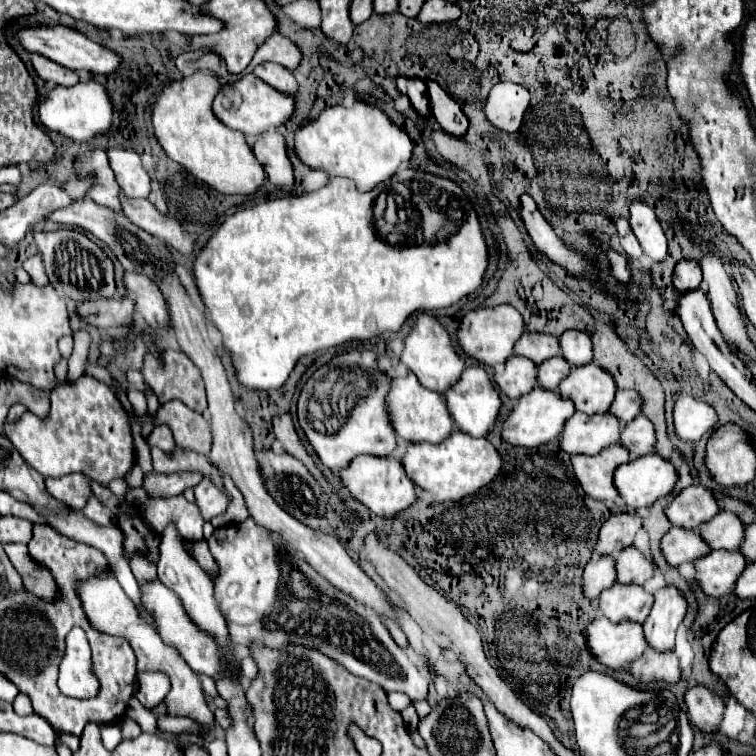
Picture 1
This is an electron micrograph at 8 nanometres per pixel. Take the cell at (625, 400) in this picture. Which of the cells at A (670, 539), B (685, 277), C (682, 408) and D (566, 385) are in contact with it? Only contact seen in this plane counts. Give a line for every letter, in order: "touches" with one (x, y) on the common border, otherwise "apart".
A: apart
B: apart
C: apart
D: touches (612, 400)

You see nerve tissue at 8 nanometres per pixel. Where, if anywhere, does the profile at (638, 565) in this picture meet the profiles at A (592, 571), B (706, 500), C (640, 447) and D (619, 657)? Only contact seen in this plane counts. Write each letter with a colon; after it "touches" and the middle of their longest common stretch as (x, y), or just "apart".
A: touches (615, 569)
B: apart
C: apart
D: apart

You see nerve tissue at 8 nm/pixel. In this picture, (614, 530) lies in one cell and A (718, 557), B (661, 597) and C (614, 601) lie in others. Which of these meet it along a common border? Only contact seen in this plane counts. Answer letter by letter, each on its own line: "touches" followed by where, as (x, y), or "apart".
A: apart
B: apart
C: apart

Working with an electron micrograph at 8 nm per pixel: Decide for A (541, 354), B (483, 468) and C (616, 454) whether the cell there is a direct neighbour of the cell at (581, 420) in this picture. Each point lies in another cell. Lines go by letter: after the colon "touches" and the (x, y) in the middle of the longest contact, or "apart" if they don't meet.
A: apart
B: apart
C: touches (596, 454)

